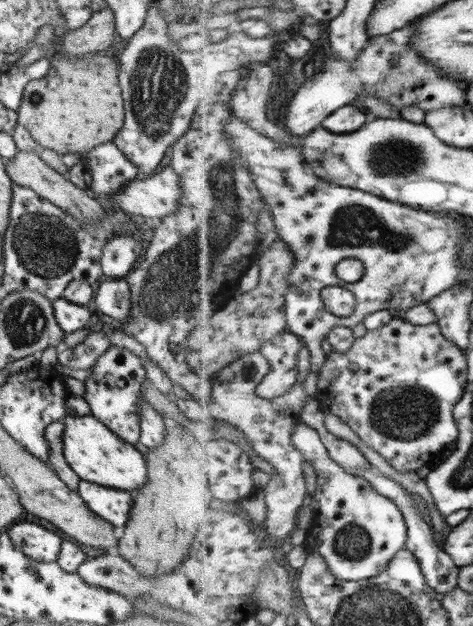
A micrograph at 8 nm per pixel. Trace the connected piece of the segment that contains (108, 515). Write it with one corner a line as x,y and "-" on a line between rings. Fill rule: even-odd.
79,479
77,493
88,509
113,526
123,526
131,510
132,494

